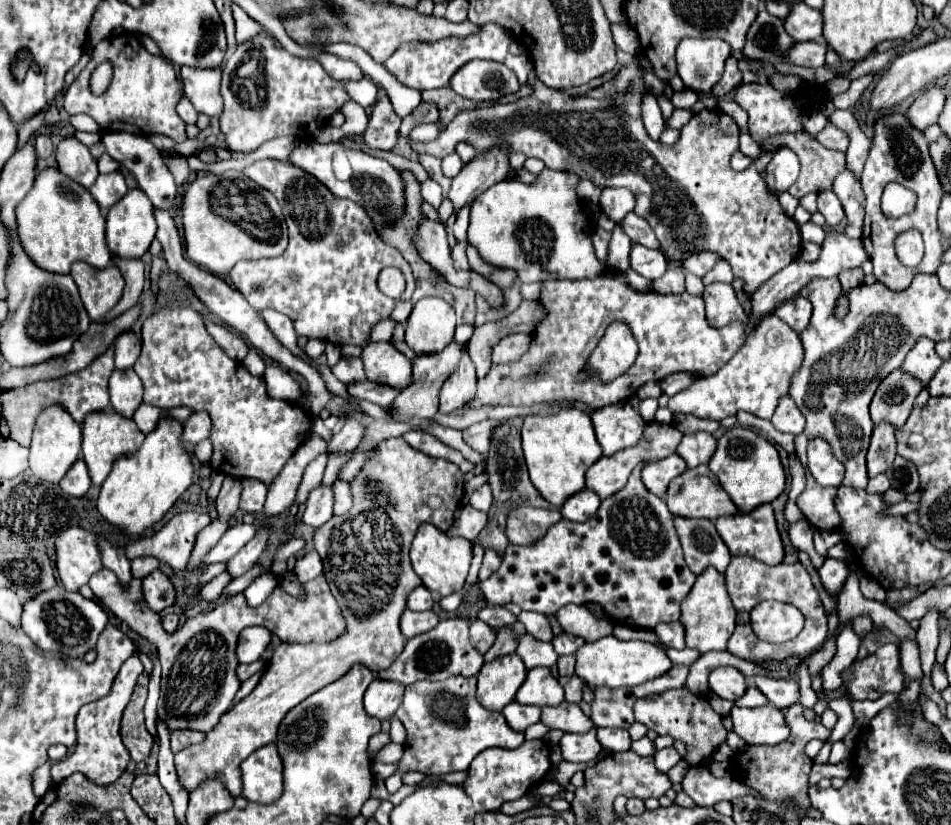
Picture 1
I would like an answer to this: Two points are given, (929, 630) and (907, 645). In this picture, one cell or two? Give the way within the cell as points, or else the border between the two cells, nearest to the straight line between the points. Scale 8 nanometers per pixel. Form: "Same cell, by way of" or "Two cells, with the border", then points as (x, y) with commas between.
Two cells, with the border (916, 639), (919, 647), (922, 671), (925, 678)

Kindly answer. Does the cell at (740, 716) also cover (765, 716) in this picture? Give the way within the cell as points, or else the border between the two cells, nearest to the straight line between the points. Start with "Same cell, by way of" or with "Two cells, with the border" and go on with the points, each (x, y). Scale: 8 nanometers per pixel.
Same cell, by way of (752, 716)

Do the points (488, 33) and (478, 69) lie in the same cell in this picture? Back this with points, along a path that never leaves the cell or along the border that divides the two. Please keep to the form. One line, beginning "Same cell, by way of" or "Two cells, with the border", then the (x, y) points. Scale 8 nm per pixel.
Two cells, with the border (449, 85), (451, 78), (467, 62), (476, 59), (502, 62), (515, 72), (522, 85)

